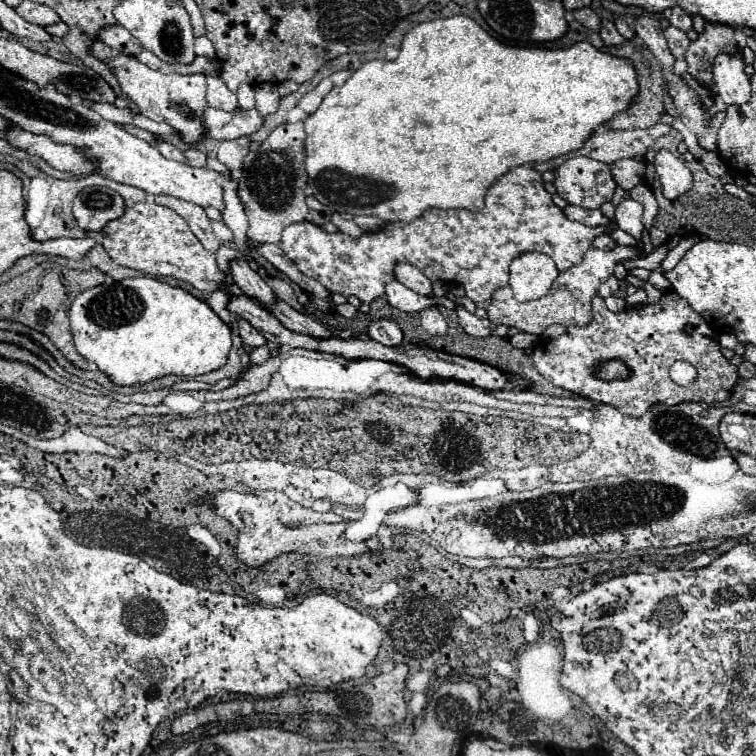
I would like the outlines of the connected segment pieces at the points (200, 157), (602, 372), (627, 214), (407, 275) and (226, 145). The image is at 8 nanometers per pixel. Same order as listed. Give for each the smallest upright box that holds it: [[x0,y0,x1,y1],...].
[[183,148,207,168],[597,360,629,380],[615,198,643,242],[395,264,433,296],[217,138,249,170]]

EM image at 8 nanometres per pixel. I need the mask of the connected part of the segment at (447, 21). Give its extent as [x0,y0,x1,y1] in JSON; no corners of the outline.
[305,16,639,222]

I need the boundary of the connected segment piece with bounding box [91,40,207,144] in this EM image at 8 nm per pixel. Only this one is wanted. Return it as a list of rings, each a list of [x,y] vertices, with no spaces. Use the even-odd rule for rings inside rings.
[[[101,40],[93,42],[91,52],[101,58],[103,62],[107,62],[111,66],[111,70],[115,72],[123,94],[127,94],[139,108],[139,114],[155,120],[155,122],[167,122],[171,124],[179,134],[183,134],[185,142],[193,144],[199,142],[205,134],[203,128],[203,110],[207,108],[205,102],[205,74],[161,74],[159,70],[153,70],[145,64],[141,64],[137,58],[133,56],[113,56],[111,48],[105,46]]]

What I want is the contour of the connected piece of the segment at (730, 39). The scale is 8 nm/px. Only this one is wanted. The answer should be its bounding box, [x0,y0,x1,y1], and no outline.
[685,24,737,84]

